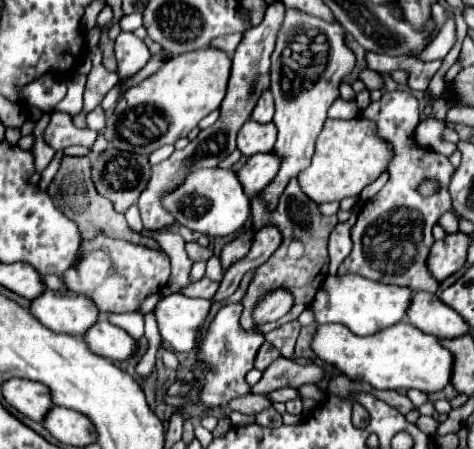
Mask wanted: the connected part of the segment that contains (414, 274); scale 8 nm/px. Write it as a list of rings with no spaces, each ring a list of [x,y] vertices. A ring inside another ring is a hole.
[[[408,91],[384,93],[378,103],[370,103],[370,107],[360,113],[360,117],[376,121],[378,135],[392,143],[396,159],[392,159],[388,167],[388,183],[374,199],[364,203],[356,225],[352,225],[352,253],[338,267],[338,275],[356,273],[372,281],[394,283],[412,291],[436,293],[440,283],[432,277],[426,265],[428,253],[434,243],[430,229],[438,223],[442,213],[450,211],[450,195],[446,191],[446,185],[450,183],[454,167],[450,165],[448,157],[424,149],[416,143],[414,131],[418,127],[418,115],[418,101]],[[422,179],[438,181],[440,191],[430,197],[420,195],[418,185],[422,183]]]

